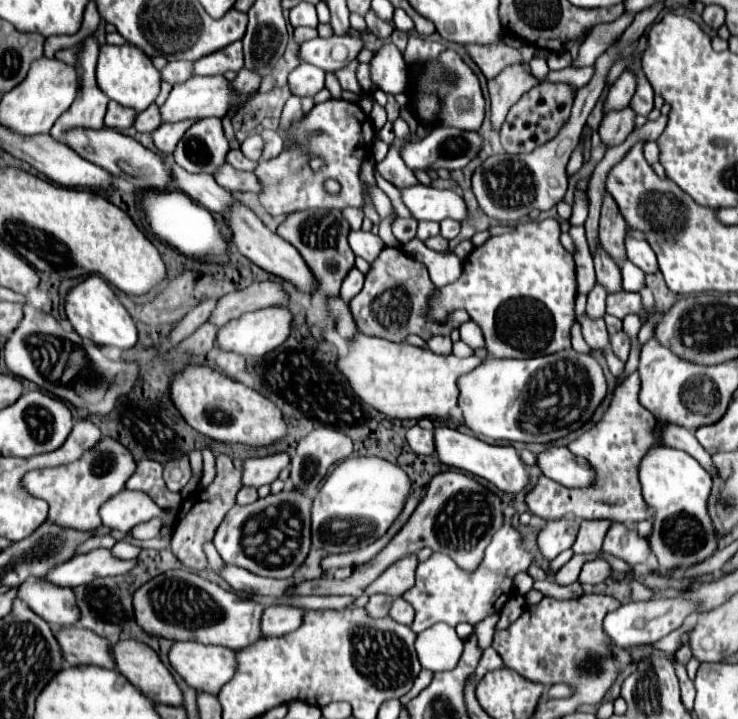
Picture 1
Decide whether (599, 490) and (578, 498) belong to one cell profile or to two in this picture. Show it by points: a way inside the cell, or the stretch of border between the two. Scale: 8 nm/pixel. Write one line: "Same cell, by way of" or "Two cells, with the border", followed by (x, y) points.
Same cell, by way of (588, 494)

